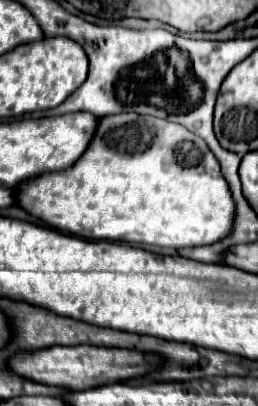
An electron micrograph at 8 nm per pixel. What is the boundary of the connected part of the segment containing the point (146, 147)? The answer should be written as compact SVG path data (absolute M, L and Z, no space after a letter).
M135 112L99 118L85 154L66 170L21 182L17 190L17 206L45 224L85 240L141 242L173 250L213 244L225 238L231 232L235 210L219 162L197 134L181 124L153 116L139 116Z

